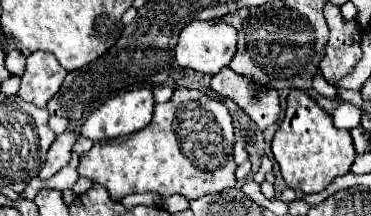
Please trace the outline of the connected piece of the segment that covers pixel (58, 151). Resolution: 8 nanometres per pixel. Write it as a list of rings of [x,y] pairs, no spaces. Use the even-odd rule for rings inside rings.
[[[62,132],[56,136],[56,140],[52,142],[48,154],[46,154],[46,162],[44,162],[44,168],[40,170],[40,178],[42,180],[48,180],[50,176],[54,176],[62,166],[66,166],[70,162],[70,156],[72,156],[72,146],[76,144],[78,140],[78,134],[76,132]]]

